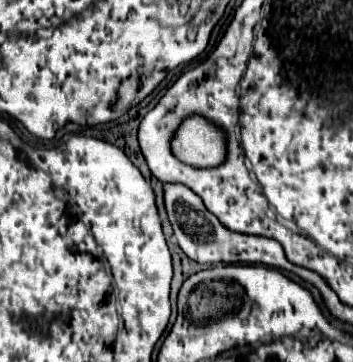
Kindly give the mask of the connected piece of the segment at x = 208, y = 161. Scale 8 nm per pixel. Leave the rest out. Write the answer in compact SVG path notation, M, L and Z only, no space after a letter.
M194 114L180 122L176 128L170 148L172 154L194 168L216 168L226 160L228 134L222 126L212 120Z

